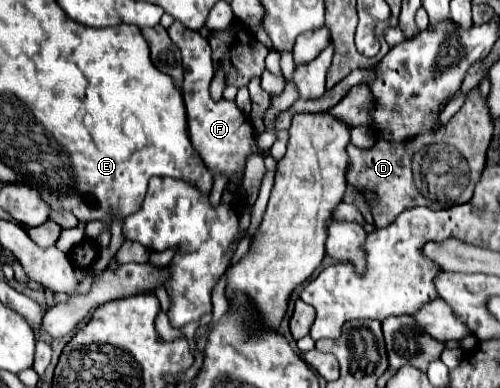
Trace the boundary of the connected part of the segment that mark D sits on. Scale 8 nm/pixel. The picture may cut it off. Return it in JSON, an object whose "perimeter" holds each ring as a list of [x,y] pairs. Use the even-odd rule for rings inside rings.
{"perimeter":[[[415,136],[415,138],[407,140],[407,142],[395,142],[395,144],[389,144],[389,142],[385,142],[381,138],[375,144],[375,148],[371,148],[371,150],[359,150],[353,144],[347,148],[349,158],[351,158],[347,180],[357,190],[375,192],[377,200],[371,204],[371,214],[373,214],[373,220],[375,220],[377,228],[389,226],[403,210],[413,208],[413,206],[427,206],[431,210],[441,210],[441,204],[431,202],[425,196],[421,196],[421,192],[417,190],[417,186],[413,182],[411,162],[413,162],[413,154],[419,148],[423,148],[423,138],[425,136]]]}

